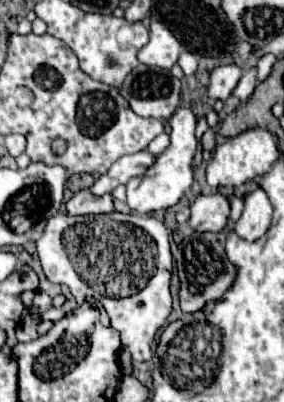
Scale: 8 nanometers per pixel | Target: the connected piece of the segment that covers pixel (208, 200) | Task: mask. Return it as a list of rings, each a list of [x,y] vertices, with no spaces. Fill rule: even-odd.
[[[221,193],[201,195],[191,203],[189,223],[195,231],[223,231],[229,221],[229,199]]]

